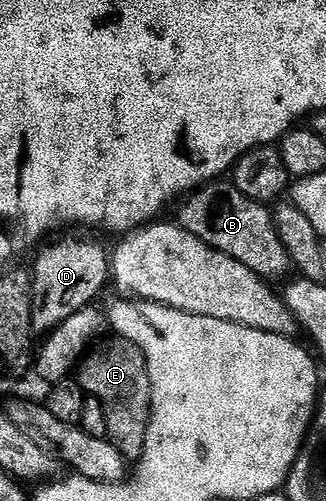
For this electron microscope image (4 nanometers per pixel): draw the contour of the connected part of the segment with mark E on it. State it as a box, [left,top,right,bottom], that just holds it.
[75,337,151,461]

